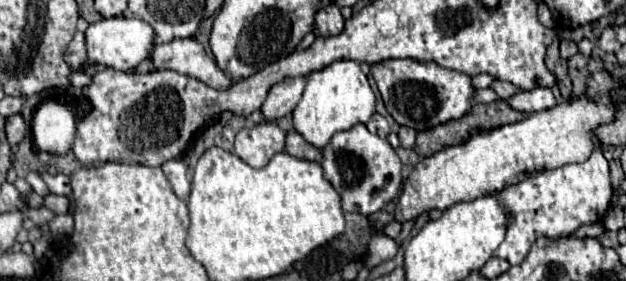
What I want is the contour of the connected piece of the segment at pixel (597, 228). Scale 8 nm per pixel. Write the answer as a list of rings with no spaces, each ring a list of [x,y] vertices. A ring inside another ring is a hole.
[[[583,225],[571,237],[599,237],[603,233],[603,225]]]

